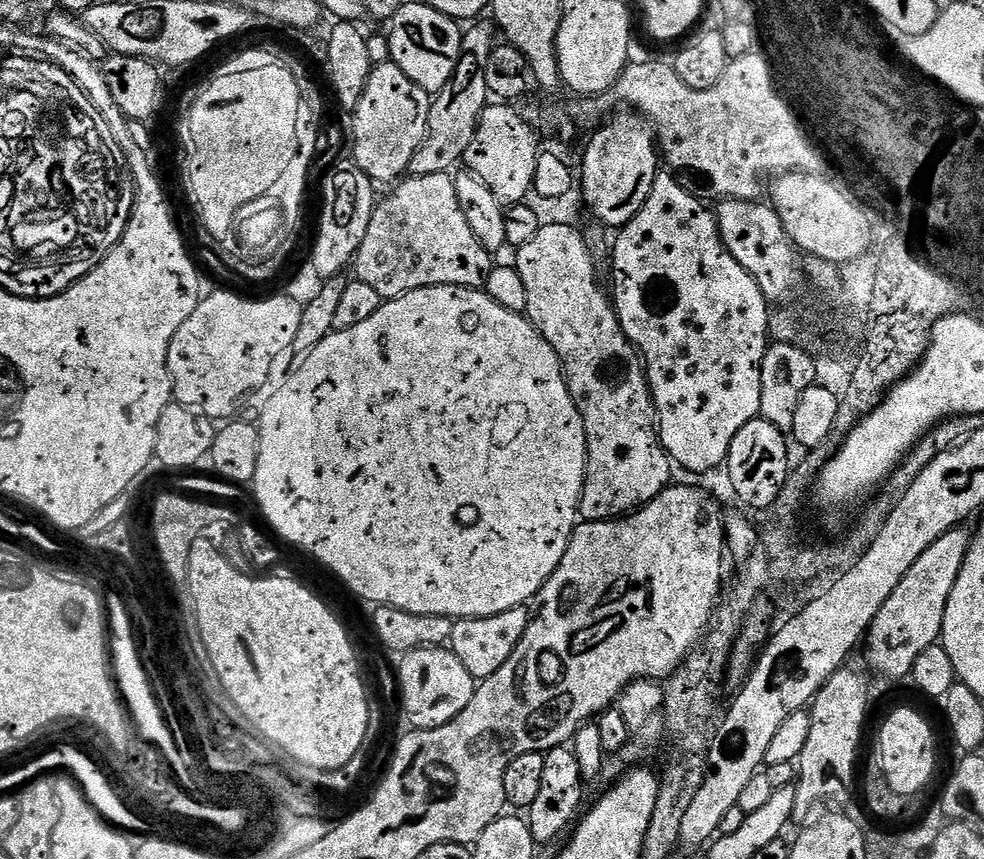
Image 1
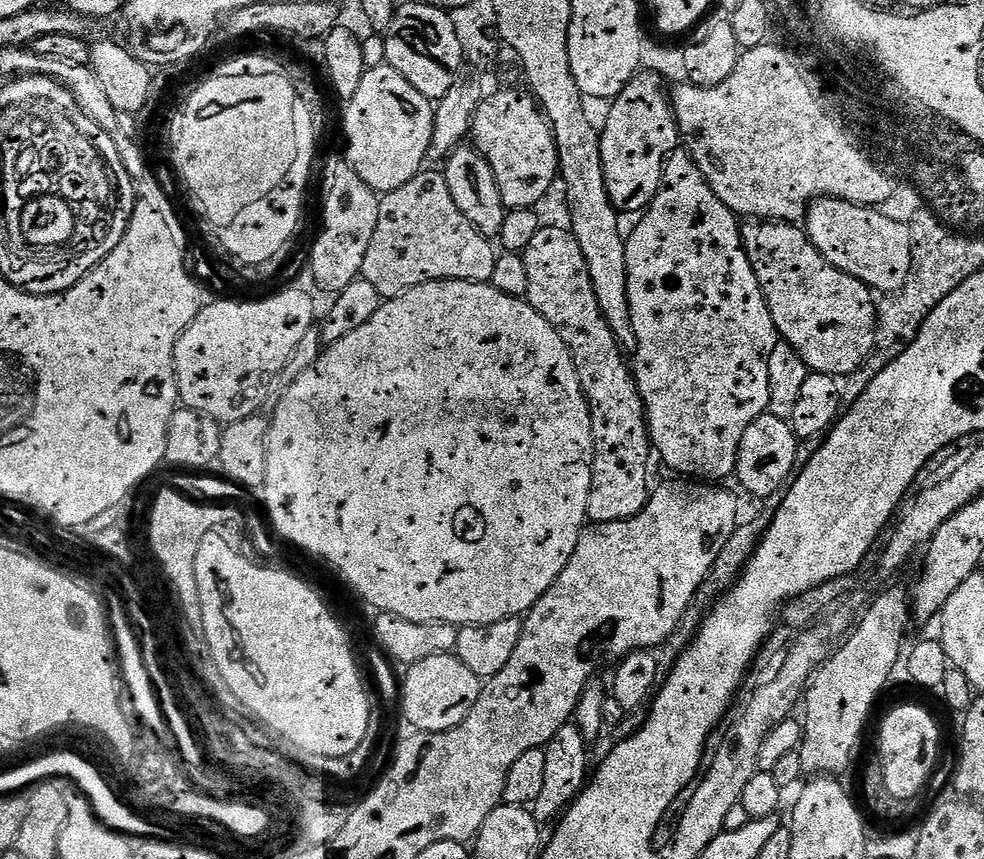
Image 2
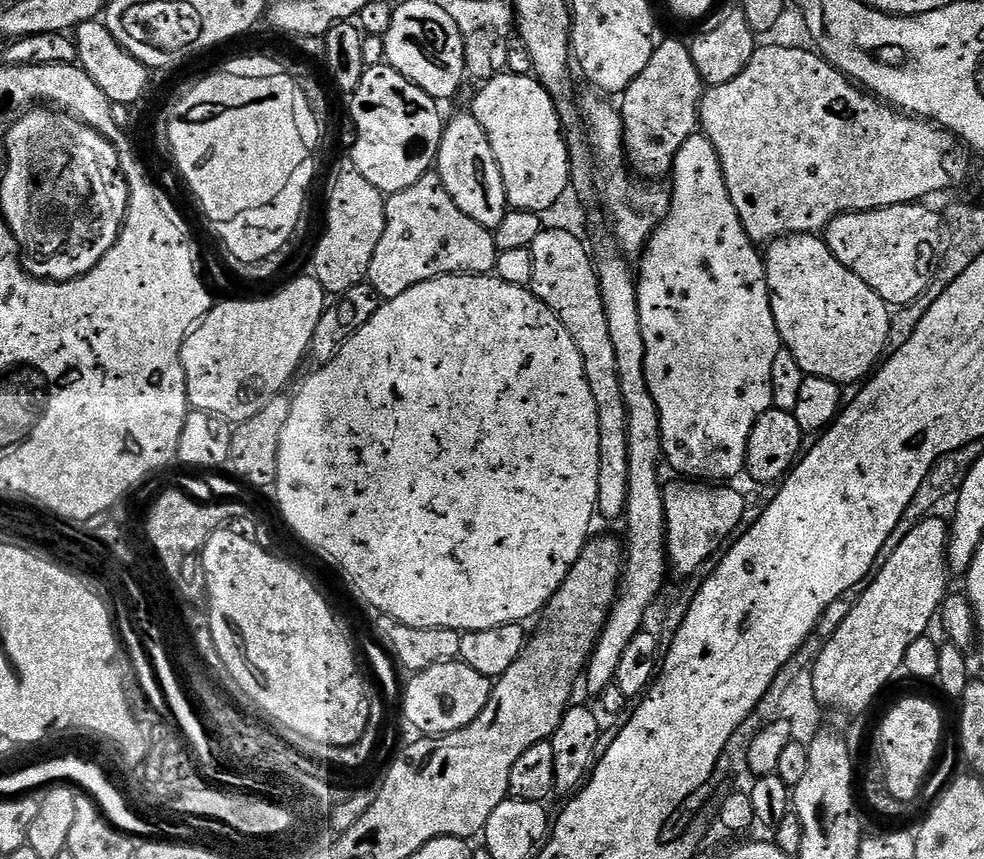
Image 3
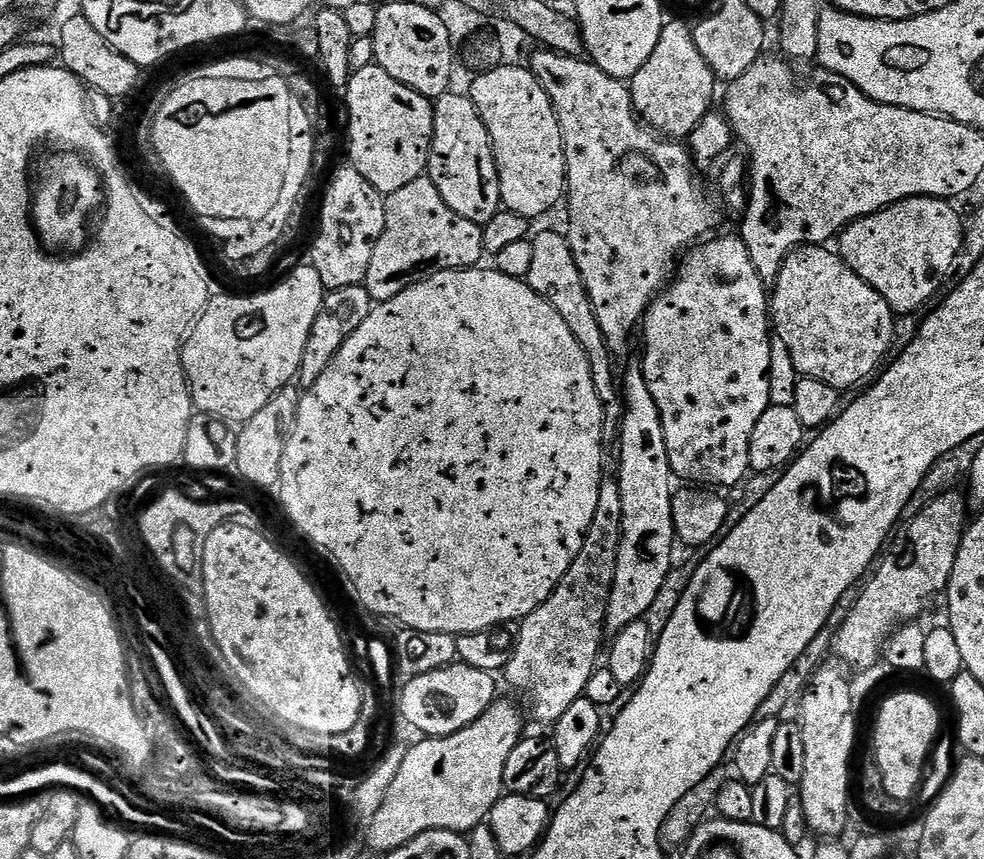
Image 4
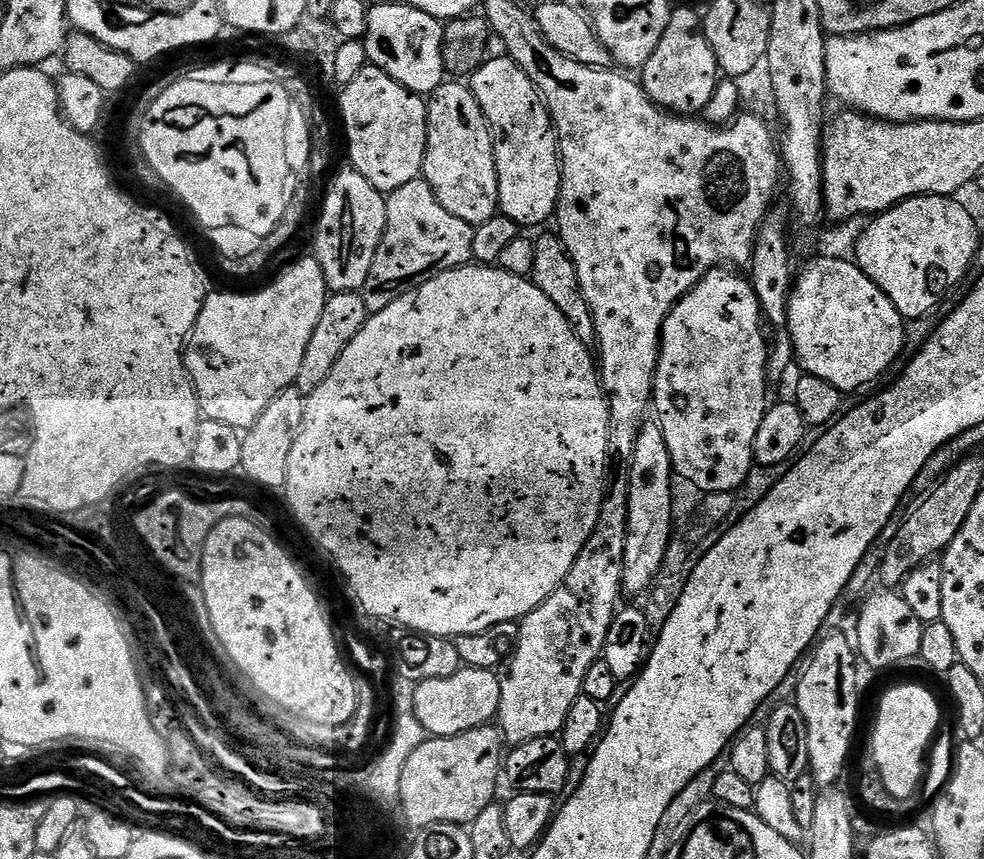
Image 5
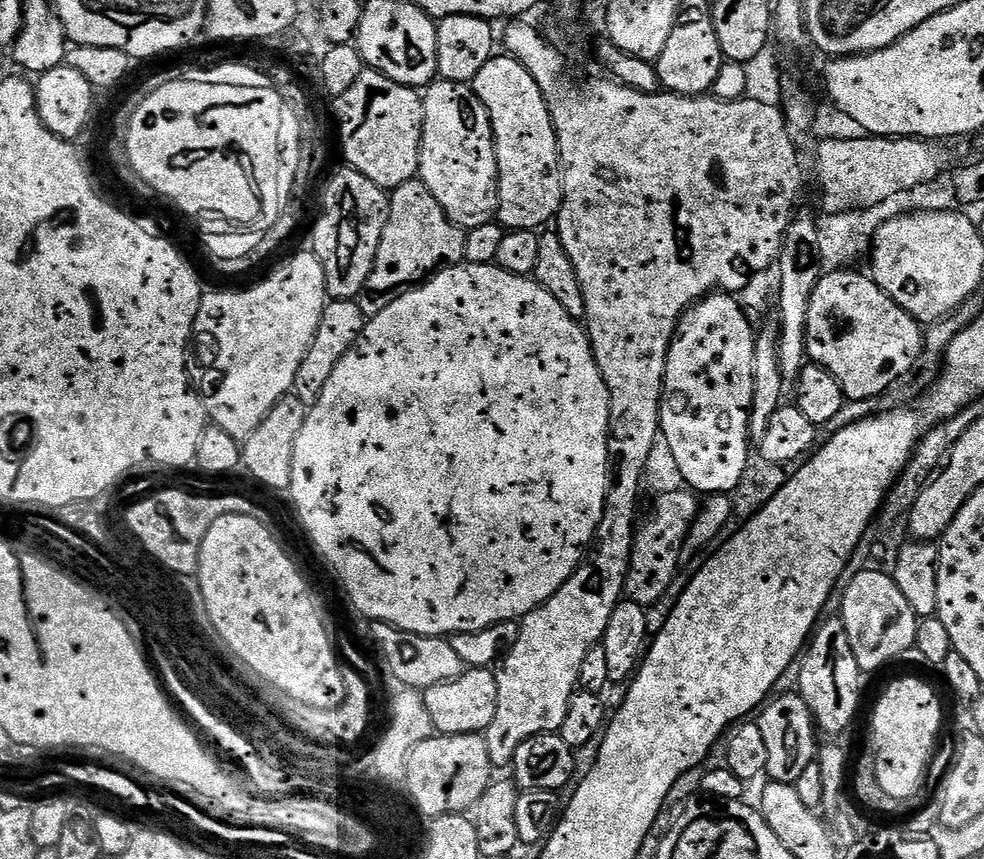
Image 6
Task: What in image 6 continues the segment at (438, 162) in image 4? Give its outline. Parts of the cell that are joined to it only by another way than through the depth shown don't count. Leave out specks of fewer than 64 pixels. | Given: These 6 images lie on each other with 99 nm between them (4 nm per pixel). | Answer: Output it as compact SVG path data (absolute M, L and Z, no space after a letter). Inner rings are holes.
M439 78L423 89L424 133L420 143L418 178L438 198L438 206L461 228L491 224L496 220L496 143L486 106L467 84Z

